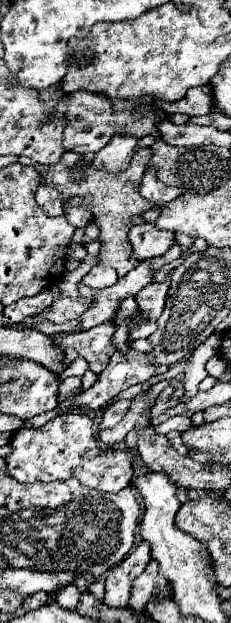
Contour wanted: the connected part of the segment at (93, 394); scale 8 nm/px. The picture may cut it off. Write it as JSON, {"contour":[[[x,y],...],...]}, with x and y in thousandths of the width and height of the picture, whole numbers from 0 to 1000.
{"contour":[[[558,562],[541,571],[524,565],[498,565],[463,584],[463,591],[429,600],[429,610],[385,626],[359,626],[299,658],[333,658],[359,665],[394,665],[420,655],[437,655],[455,645],[489,642],[524,626],[628,613],[662,600],[714,600],[732,589],[654,587],[610,565]]]}

